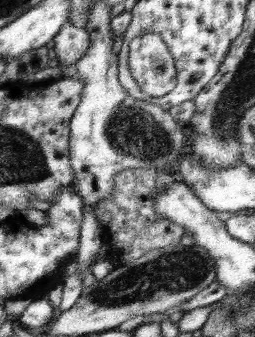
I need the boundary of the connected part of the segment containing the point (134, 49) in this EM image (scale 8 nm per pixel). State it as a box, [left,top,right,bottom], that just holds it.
[128,33,176,97]

